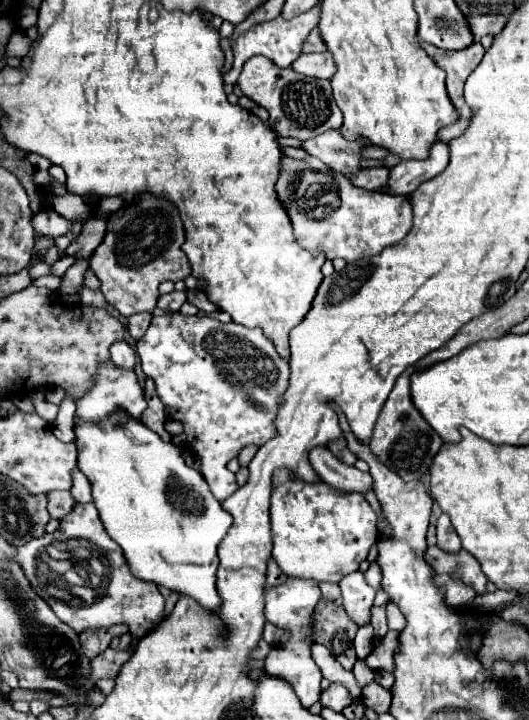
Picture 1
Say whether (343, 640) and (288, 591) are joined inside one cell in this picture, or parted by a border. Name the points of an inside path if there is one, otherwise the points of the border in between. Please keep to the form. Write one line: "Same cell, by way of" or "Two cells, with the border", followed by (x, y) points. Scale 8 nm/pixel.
Two cells, with the border (314, 643), (312, 629), (312, 623), (314, 622), (314, 611), (317, 607), (317, 604), (320, 602), (320, 599), (323, 598)

